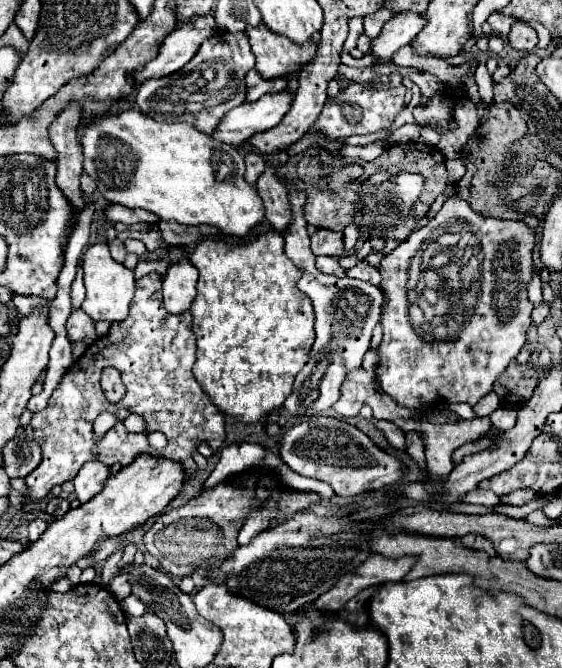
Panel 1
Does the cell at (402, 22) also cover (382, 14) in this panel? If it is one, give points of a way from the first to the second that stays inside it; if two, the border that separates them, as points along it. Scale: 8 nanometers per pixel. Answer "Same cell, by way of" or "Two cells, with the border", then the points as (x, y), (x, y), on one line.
Two cells, with the border (371, 41), (374, 38), (377, 38), (378, 34), (381, 34), (381, 31), (383, 30), (383, 25), (385, 25), (385, 23), (392, 17), (392, 14)

